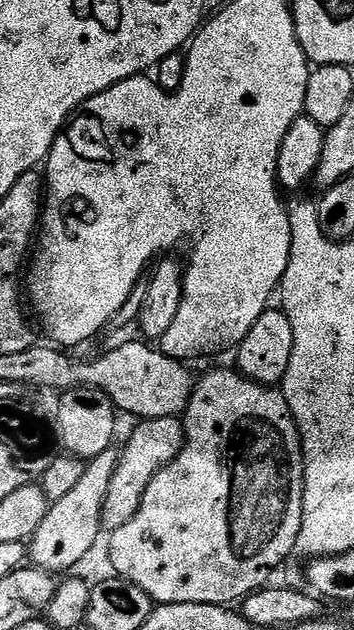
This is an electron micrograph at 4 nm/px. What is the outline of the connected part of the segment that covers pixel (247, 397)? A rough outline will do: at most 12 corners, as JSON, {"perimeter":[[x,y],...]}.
{"perimeter":[[197,379],[186,445],[113,530],[156,604],[229,607],[294,554],[281,389]]}

